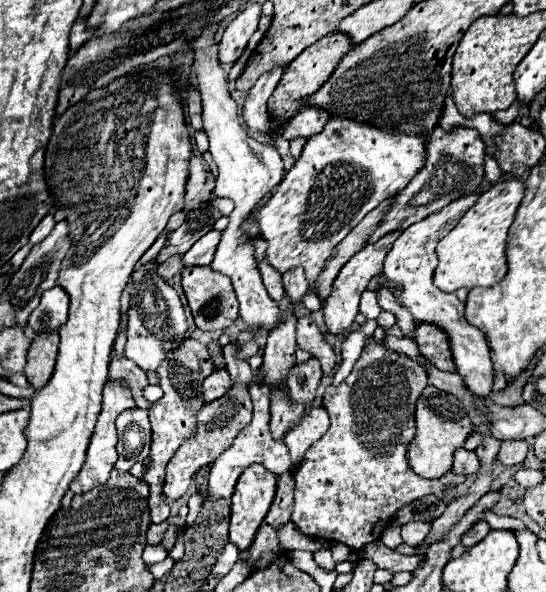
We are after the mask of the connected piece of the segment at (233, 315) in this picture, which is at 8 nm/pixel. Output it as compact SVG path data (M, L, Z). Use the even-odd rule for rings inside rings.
M188 266L182 270L182 288L188 298L194 322L200 330L224 330L238 318L238 300L228 276L214 272L210 266Z

